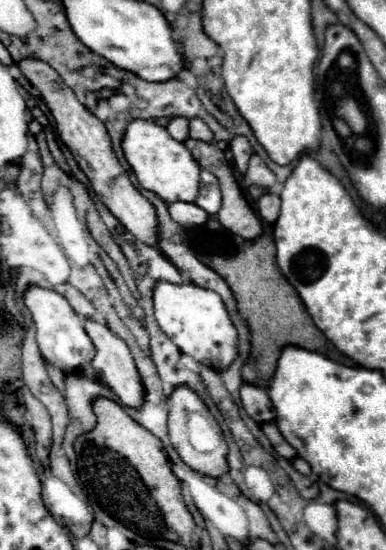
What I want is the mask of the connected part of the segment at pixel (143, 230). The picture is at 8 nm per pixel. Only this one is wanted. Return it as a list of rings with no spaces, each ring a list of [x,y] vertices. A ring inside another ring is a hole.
[[[24,59],[20,61],[20,71],[22,75],[40,89],[44,103],[48,105],[50,113],[54,115],[56,123],[58,123],[58,133],[60,139],[66,143],[66,147],[72,151],[74,159],[78,161],[80,169],[86,173],[86,177],[90,179],[96,195],[100,197],[100,201],[112,211],[112,215],[142,243],[156,247],[158,245],[158,217],[156,217],[156,207],[132,185],[126,169],[120,165],[120,161],[114,155],[112,149],[112,139],[106,131],[106,125],[94,115],[90,113],[74,95],[74,91],[62,81],[62,77],[44,61],[36,61],[36,59]]]

